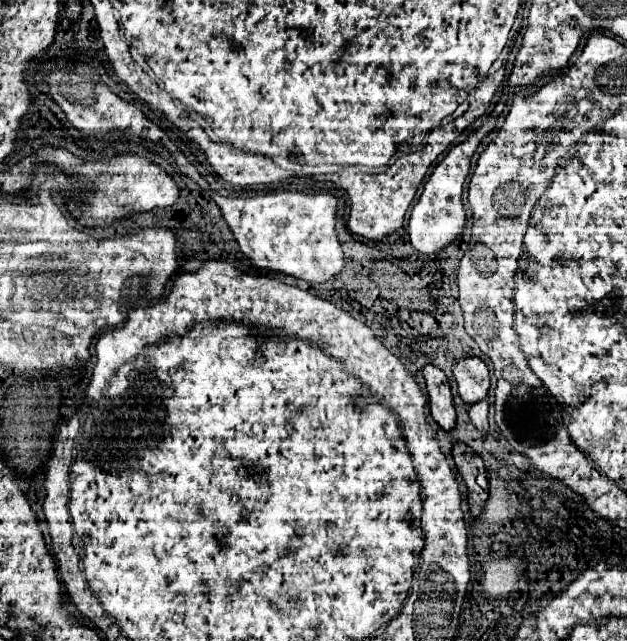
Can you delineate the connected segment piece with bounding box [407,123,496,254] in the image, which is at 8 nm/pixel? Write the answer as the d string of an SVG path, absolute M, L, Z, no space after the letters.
M485 123L481 128L473 130L465 142L451 148L451 152L435 166L435 170L427 178L427 182L423 186L423 194L419 196L417 204L411 210L409 228L407 228L411 244L417 252L435 254L443 246L447 246L449 242L455 242L461 236L463 226L465 226L465 210L461 204L463 182L470 173L471 159L479 146L479 142L495 128L496 123Z

